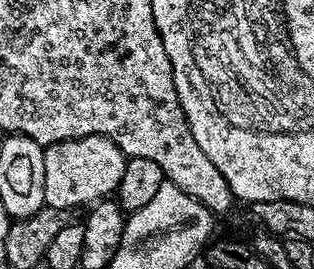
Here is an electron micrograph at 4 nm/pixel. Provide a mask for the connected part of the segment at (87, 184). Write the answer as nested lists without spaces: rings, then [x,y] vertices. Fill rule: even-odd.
[[[83,136],[77,140],[63,140],[47,145],[44,149],[46,162],[46,194],[44,203],[50,208],[73,210],[79,204],[91,206],[111,197],[120,184],[124,173],[125,155],[122,149],[105,136]]]

